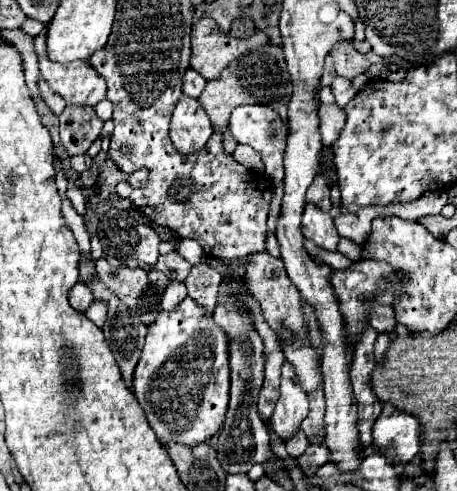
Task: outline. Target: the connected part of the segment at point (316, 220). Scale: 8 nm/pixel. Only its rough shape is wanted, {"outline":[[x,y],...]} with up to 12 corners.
{"outline":[[308,204],[302,232],[326,250],[336,250],[340,234],[330,214]]}

